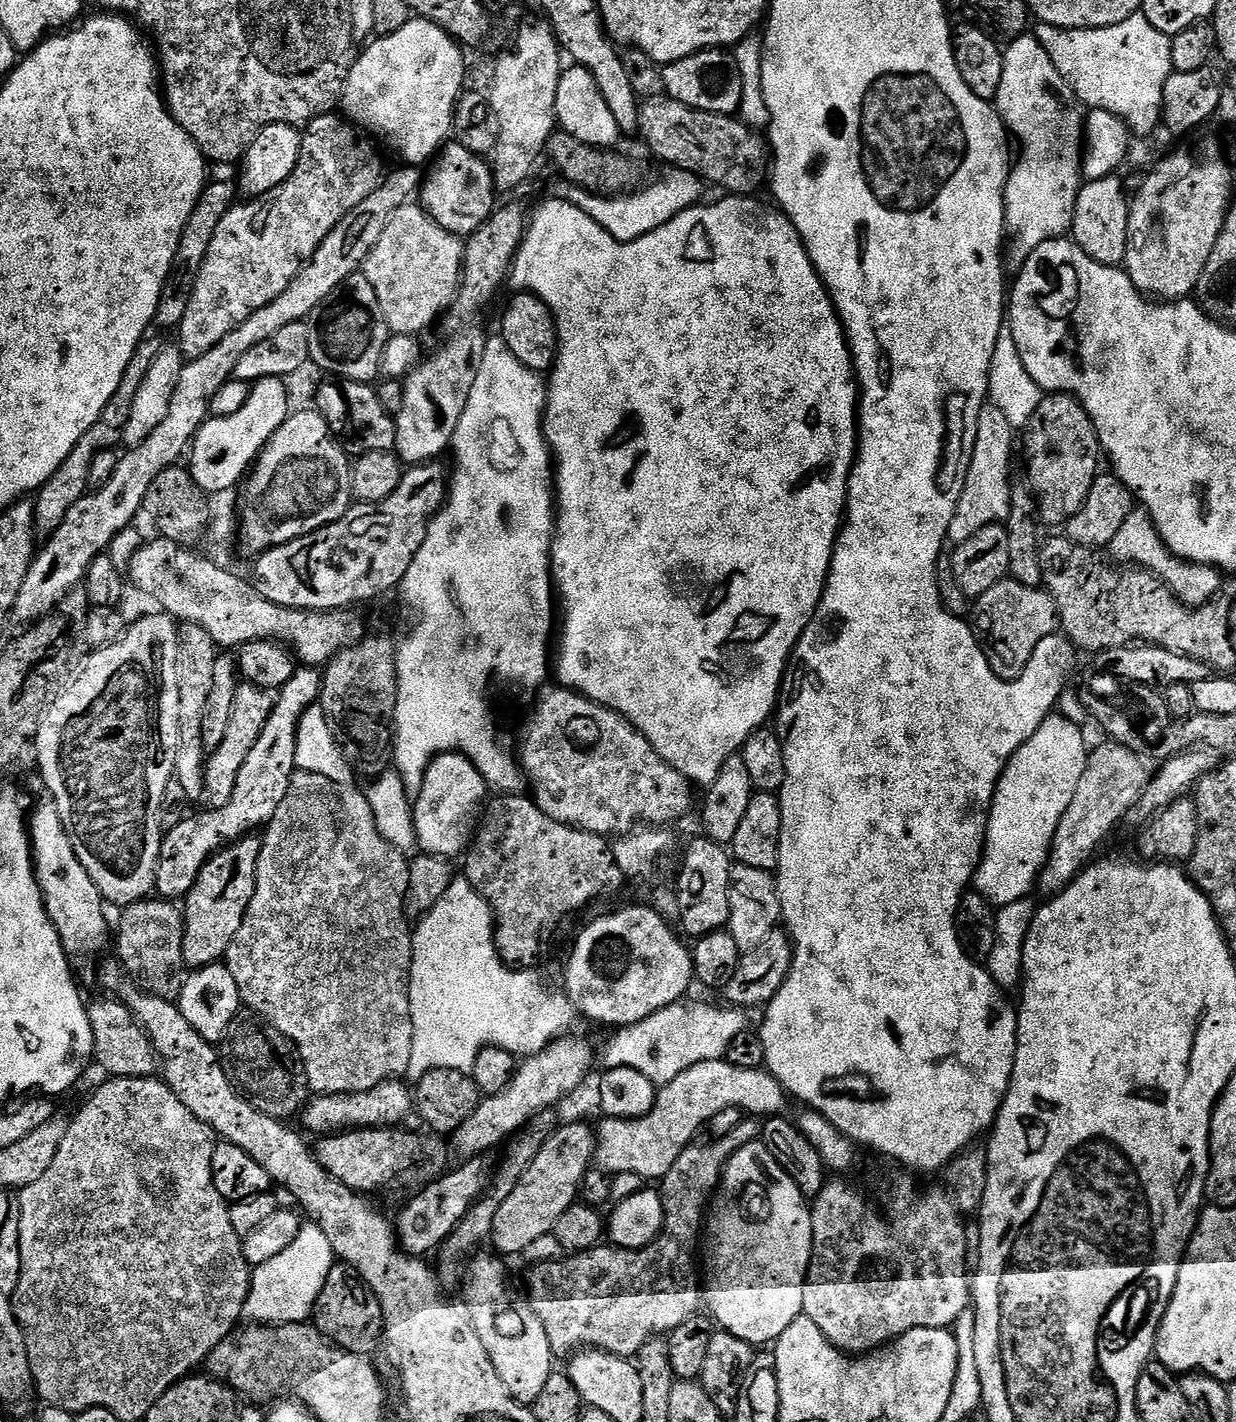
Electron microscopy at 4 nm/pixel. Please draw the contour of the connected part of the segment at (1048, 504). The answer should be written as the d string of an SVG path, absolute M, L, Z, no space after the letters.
M1053 392L1041 399L1038 410L1034 410L1034 418L1028 423L1023 436L1024 456L1028 459L1026 480L1034 493L1039 523L1041 525L1067 525L1068 520L1074 518L1074 514L1078 514L1078 510L1082 510L1082 506L1090 494L1090 486L1094 486L1096 481L1098 475L1096 467L1099 466L1100 460L1102 464L1100 435L1096 433L1094 422L1079 400L1073 396L1067 396L1064 392Z

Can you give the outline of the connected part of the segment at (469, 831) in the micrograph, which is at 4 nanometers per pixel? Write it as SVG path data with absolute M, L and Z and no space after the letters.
M444 752L433 757L432 764L425 770L425 782L418 790L414 800L414 823L416 825L416 842L421 853L445 858L463 857L473 843L480 823L482 809L489 799L488 786L475 765L459 752Z

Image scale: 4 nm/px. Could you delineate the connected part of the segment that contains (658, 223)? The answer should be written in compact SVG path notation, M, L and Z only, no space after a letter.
M679 170L669 171L669 176L656 180L652 185L641 187L631 194L623 196L596 196L585 188L569 187L566 192L567 199L579 206L583 212L590 214L602 230L606 230L615 240L630 241L642 238L654 230L658 230L663 224L668 224L680 212L699 205L701 181L691 172Z

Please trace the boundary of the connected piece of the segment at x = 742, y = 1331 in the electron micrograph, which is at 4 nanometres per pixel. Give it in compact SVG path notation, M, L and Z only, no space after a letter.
M753 1142L742 1146L728 1159L720 1178L720 1186L714 1193L714 1199L710 1204L710 1211L706 1216L706 1235L702 1240L702 1300L710 1313L711 1319L723 1331L734 1334L734 1338L742 1338L748 1344L761 1346L771 1345L779 1340L781 1334L790 1326L790 1322L797 1320L804 1310L804 1284L808 1281L808 1266L813 1263L814 1253L812 1251L812 1210L809 1201L798 1190L794 1178L786 1174L786 1170L774 1158L774 1154L763 1144Z

